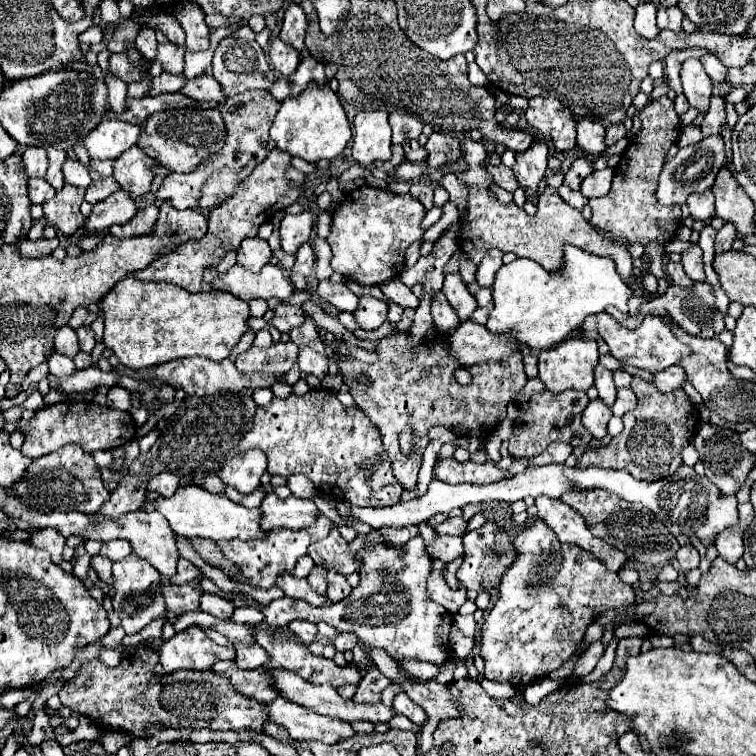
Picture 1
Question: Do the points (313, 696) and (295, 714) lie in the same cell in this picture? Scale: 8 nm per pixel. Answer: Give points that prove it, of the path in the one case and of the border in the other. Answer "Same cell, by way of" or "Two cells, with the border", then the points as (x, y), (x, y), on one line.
Two cells, with the border (282, 696), (287, 701), (292, 701), (297, 705), (301, 705), (301, 707), (307, 707), (307, 709), (313, 709), (313, 711), (321, 715), (345, 720)

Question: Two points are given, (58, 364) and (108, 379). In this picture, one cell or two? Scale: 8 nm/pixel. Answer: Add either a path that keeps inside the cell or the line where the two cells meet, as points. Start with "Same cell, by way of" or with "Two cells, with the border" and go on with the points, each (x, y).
Two cells, with the border (50, 374), (53, 374), (55, 375), (55, 377), (60, 378), (68, 377), (71, 376), (76, 370)

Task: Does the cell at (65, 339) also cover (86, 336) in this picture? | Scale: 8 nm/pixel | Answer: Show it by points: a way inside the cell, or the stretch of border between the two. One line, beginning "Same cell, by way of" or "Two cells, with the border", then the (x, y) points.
Two cells, with the border (75, 330), (75, 333), (78, 337), (80, 350)

